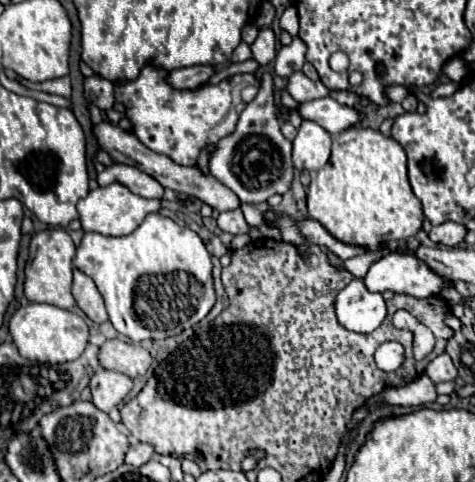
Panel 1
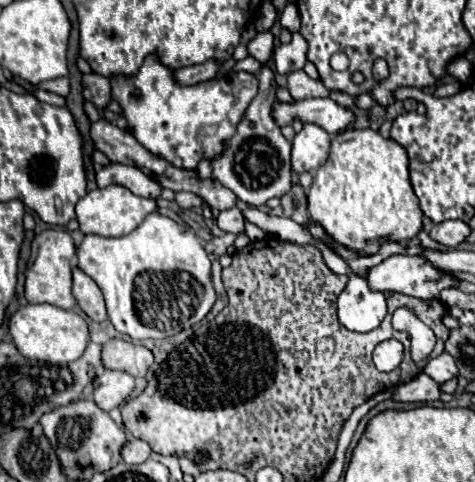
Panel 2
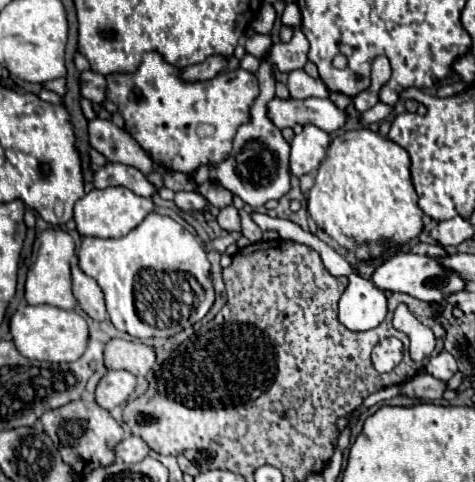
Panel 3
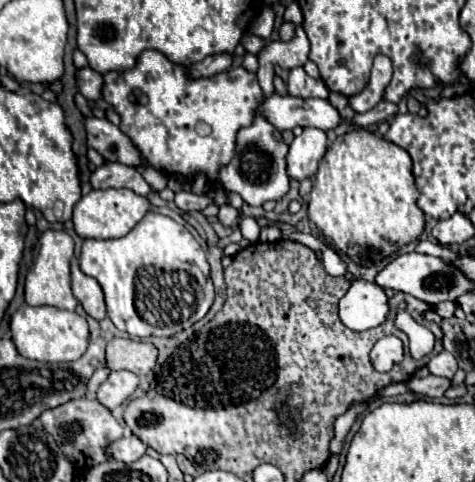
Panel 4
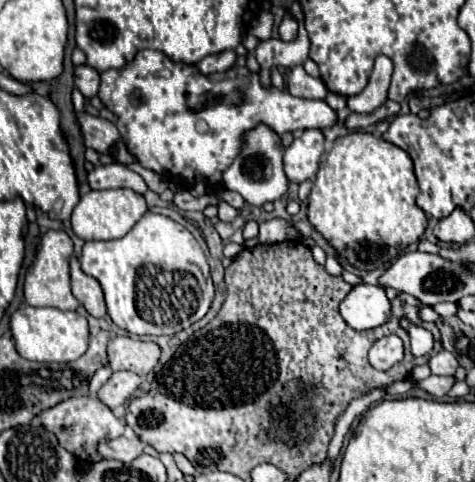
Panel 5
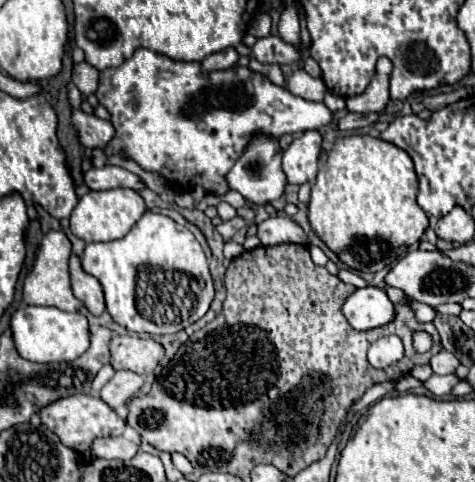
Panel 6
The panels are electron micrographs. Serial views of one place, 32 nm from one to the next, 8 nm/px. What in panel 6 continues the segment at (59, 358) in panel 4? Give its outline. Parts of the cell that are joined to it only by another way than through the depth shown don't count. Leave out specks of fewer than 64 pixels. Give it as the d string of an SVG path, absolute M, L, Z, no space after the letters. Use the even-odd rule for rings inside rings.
M20 304L12 314L12 336L18 354L30 362L72 362L88 350L90 342L88 320L78 312L64 312L54 306Z

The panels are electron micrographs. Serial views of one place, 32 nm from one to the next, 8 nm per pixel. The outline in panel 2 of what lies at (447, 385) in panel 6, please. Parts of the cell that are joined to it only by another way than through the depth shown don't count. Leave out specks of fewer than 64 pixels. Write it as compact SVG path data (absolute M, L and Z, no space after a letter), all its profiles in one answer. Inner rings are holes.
M428 374L416 376L412 382L392 388L392 400L396 402L410 402L410 404L428 404L438 400L440 386Z

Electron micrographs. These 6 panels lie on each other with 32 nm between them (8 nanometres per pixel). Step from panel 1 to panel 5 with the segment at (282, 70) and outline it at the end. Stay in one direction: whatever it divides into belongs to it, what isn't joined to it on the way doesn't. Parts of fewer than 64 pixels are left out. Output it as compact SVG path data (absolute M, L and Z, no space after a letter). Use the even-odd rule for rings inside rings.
M299 23L298 35L291 42L284 40L262 40L254 52L260 66L292 66L302 65L309 58L310 40L304 26Z

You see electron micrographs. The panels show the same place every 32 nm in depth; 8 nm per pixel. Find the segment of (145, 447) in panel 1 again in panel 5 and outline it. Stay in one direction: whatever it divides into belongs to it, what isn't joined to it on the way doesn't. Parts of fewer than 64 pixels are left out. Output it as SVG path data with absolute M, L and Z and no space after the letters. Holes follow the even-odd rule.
M120 436L116 440L108 440L108 442L100 444L100 454L104 458L114 458L114 460L120 460L126 464L136 460L142 452L144 452L144 444L138 438L130 440L130 438Z

